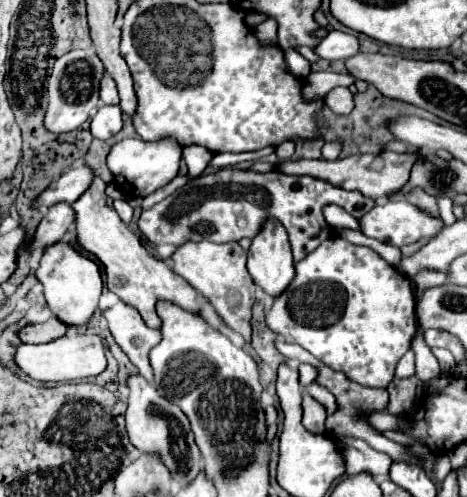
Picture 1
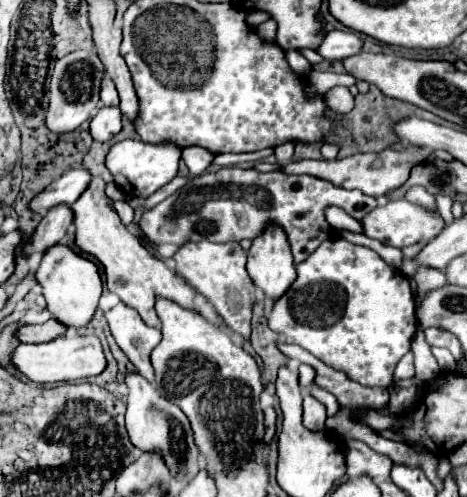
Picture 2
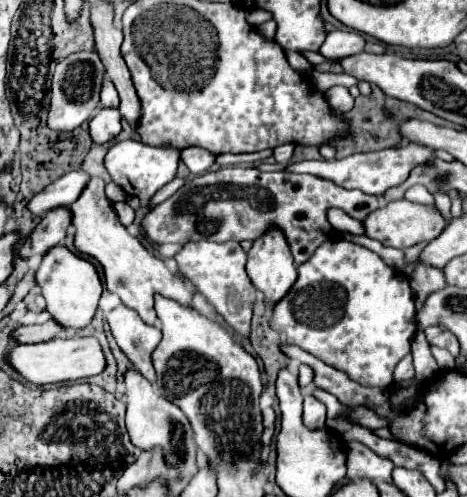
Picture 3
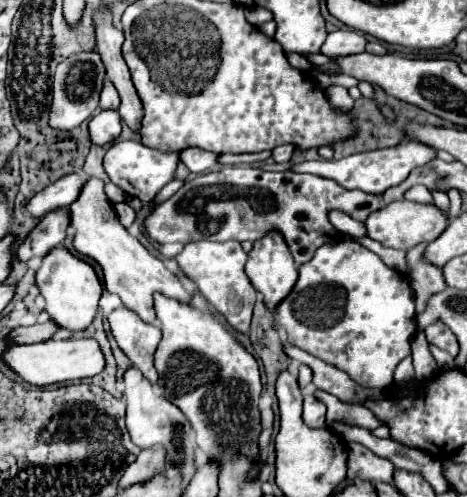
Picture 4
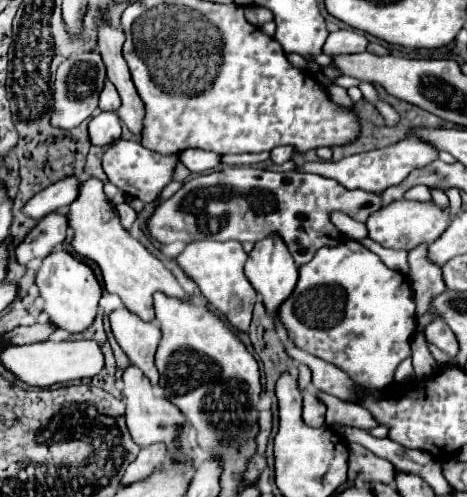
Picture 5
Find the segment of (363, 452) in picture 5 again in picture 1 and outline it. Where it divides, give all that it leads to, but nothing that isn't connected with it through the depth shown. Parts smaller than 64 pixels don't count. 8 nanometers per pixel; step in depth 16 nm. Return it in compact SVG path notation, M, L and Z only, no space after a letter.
M338 438L342 454L346 460L348 476L358 476L360 472L370 472L372 478L388 480L392 460L386 454L374 452L366 442L358 438Z

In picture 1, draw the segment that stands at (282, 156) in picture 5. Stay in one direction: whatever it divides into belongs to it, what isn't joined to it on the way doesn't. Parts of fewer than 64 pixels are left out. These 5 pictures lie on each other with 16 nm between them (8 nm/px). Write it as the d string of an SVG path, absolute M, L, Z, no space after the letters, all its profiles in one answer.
M288 140L288 142L282 142L280 146L276 146L276 156L278 156L278 162L288 162L294 154L294 142Z

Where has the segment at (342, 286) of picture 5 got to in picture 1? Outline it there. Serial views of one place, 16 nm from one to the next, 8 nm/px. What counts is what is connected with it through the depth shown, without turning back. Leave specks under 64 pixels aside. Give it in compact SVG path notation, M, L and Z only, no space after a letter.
M328 238L296 264L296 278L282 296L274 298L266 324L284 336L288 344L302 346L326 366L344 372L350 380L370 388L386 388L394 378L398 360L410 350L410 342L418 330L414 310L416 298L410 280L400 270L386 264L386 260L366 246L356 246L342 238Z

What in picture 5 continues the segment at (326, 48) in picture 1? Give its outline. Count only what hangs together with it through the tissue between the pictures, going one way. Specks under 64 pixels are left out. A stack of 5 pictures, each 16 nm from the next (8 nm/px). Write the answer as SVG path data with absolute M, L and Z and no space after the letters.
M338 30L332 32L324 44L324 54L334 56L334 54L352 54L352 52L362 52L368 48L368 40L362 32L356 30Z

